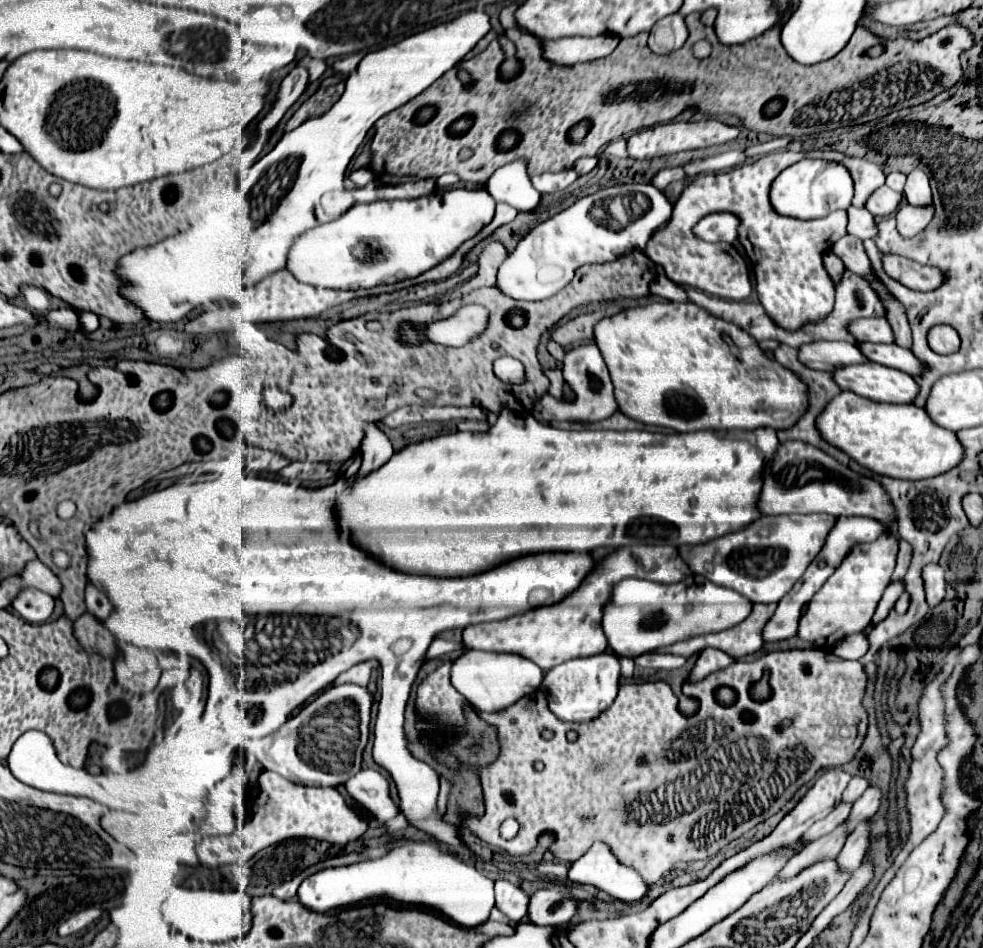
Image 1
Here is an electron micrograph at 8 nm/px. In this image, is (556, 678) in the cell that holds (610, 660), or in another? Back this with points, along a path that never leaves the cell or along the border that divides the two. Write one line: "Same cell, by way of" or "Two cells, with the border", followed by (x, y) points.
Same cell, by way of (581, 665)

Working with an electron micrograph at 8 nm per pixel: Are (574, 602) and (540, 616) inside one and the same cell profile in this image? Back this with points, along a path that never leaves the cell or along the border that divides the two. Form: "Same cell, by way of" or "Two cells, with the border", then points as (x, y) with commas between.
Same cell, by way of (557, 611)

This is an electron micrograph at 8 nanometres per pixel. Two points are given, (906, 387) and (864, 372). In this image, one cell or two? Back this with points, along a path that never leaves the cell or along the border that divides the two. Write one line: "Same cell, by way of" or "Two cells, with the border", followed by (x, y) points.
Same cell, by way of (896, 376)

